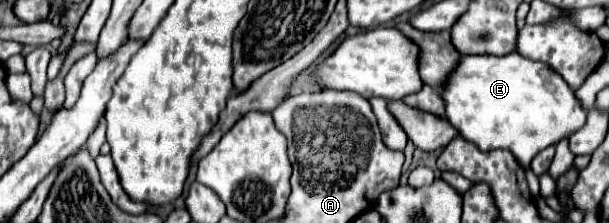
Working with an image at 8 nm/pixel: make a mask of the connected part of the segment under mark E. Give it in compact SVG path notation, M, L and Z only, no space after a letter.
M519 53L505 57L465 55L443 87L447 119L481 151L509 149L527 169L531 159L559 139L569 139L587 121L587 109L551 67Z

